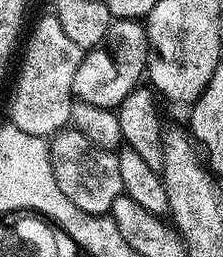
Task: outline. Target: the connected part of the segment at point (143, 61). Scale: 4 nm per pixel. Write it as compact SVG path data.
M124 17L111 20L106 39L96 49L84 52L80 67L76 70L73 96L84 103L92 103L105 109L117 110L118 104L131 91L139 88L148 69L150 40L141 20Z

